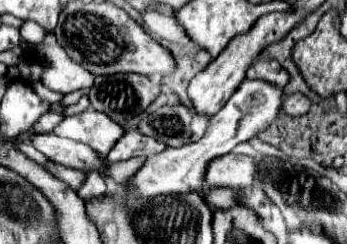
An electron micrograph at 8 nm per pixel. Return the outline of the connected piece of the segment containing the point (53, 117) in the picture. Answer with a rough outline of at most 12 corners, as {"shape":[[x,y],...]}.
{"shape":[[47,112],[31,132],[49,134],[61,120],[61,112]]}

